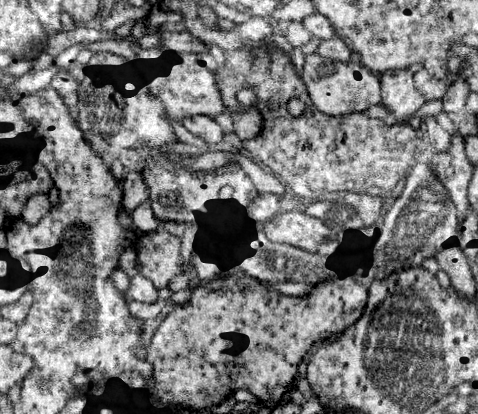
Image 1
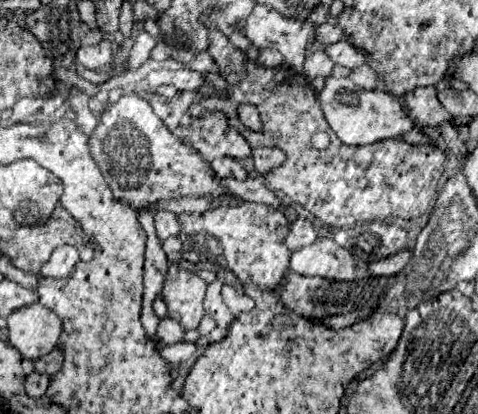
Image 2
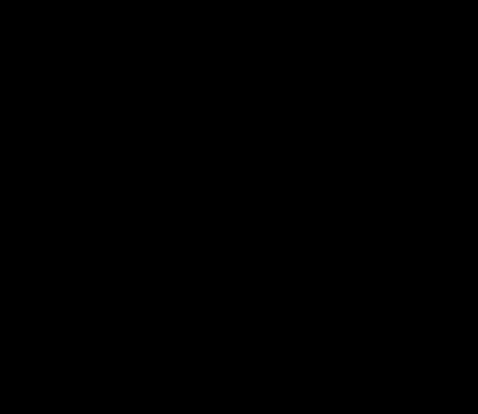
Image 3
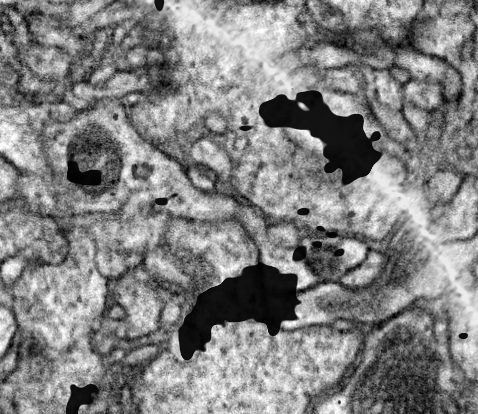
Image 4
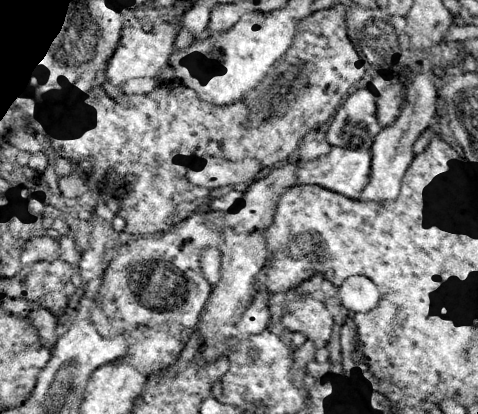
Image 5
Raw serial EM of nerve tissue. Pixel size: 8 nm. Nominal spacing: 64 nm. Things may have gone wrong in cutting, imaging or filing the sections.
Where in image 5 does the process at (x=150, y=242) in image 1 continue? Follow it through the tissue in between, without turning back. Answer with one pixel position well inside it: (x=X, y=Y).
(x=309, y=316)

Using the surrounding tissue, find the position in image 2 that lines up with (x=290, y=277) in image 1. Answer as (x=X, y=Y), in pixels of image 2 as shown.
(x=324, y=308)

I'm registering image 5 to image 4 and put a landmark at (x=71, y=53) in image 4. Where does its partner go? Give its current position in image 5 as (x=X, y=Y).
(x=50, y=252)

